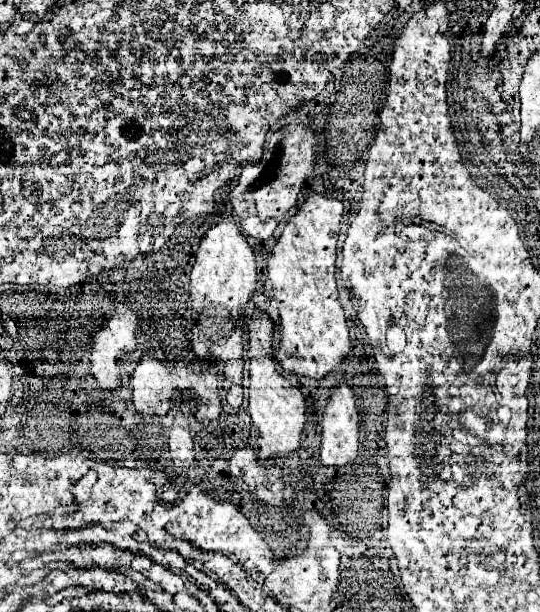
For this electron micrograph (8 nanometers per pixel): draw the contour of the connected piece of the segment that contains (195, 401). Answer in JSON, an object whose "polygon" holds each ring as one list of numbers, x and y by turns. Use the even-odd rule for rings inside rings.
{"polygon":[[145,355,131,377,133,387,133,405,141,415,167,415,173,409,181,409,185,415,193,415,195,421,201,421,201,425,209,425,211,421,217,421,223,411,221,403,221,391,225,389,221,381,213,381,213,375,207,373,187,373,183,361,167,361,161,363,151,355],[203,415,207,415,207,423,203,423]]}

